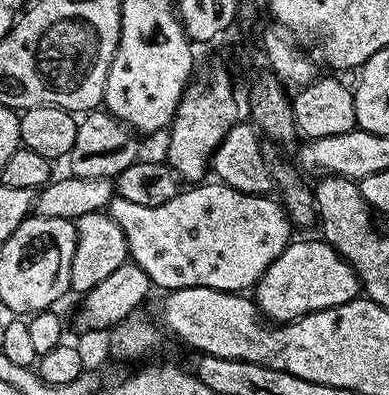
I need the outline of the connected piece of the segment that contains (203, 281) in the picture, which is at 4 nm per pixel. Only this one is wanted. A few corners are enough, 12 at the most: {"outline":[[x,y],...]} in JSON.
{"outline":[[220,181],[107,214],[154,288],[245,293],[295,228]]}

